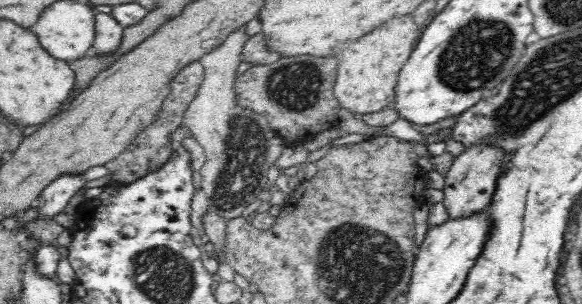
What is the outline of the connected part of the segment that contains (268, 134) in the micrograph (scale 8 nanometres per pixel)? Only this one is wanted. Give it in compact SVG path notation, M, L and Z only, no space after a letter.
M246 25L240 27L231 32L220 46L199 60L200 64L203 64L205 77L195 99L191 100L186 114L184 114L183 126L190 129L193 138L204 148L207 158L204 165L199 169L199 173L202 176L201 188L208 196L208 209L225 220L249 215L252 204L256 202L256 196L268 187L268 168L277 161L286 148L285 142L272 131L264 117L248 108L238 106L236 102L236 72L238 65L243 61L243 46L251 36L246 31Z

